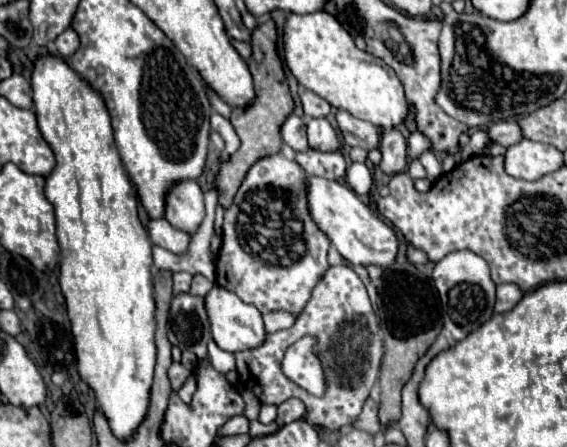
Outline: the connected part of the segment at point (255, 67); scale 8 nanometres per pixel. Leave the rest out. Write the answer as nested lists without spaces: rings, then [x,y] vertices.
[[[265,16],[267,20],[263,20],[259,24],[259,28],[253,32],[253,56],[249,60],[249,70],[253,74],[253,82],[255,82],[255,92],[257,92],[257,102],[249,108],[235,108],[231,112],[231,124],[237,132],[237,136],[241,138],[241,148],[237,150],[235,156],[231,156],[231,160],[219,164],[219,172],[217,172],[217,188],[219,188],[219,204],[223,208],[231,206],[247,170],[265,156],[271,156],[275,152],[281,150],[283,140],[281,140],[281,126],[287,120],[287,116],[293,112],[295,102],[293,96],[289,92],[289,84],[285,80],[285,72],[283,72],[283,64],[281,58],[277,54],[277,30],[275,30],[275,22],[273,18]]]

